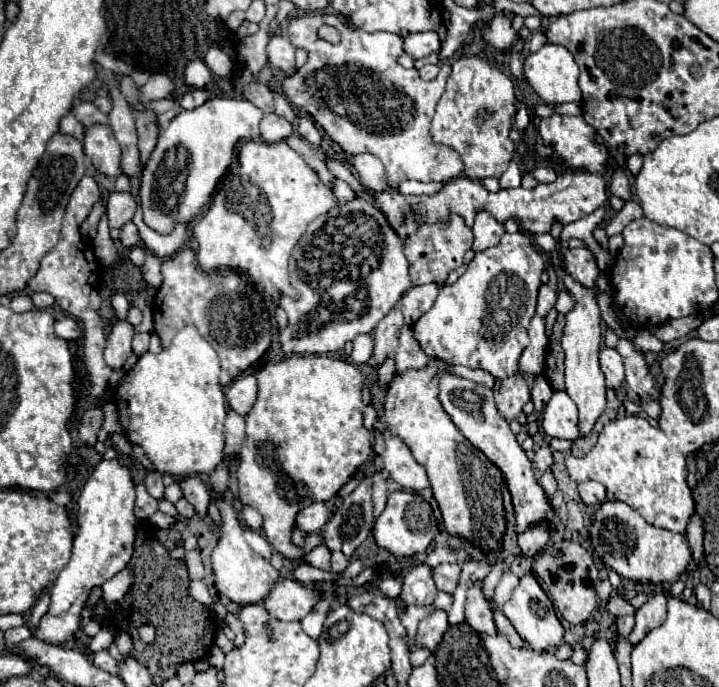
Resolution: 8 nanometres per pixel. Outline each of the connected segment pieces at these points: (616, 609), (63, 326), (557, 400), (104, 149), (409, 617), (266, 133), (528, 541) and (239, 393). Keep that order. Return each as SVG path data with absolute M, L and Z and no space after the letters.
M613 595L613 597L607 601L607 611L609 611L609 613L613 613L615 617L635 613L635 609L633 609L625 599L621 599L619 595Z
M63 317L63 319L55 321L55 335L65 339L65 341L73 341L73 339L77 339L81 335L81 329L79 329L75 319Z
M555 391L551 401L543 409L543 421L541 421L543 433L549 437L559 439L577 439L579 427L577 427L577 405L571 401L571 397L565 391Z
M93 125L85 131L83 147L95 169L107 177L121 175L121 149L109 125Z
M427 605L427 607L409 607L409 609L405 609L405 613L399 615L403 627L407 629L409 639L415 637L415 631L417 631L419 621L421 621L423 617L427 617L429 613L433 613L433 611L435 611L435 605Z
M267 113L263 119L261 119L261 137L263 141L267 143L277 143L277 141L283 141L285 137L289 137L293 133L293 125L283 119L283 117L277 117L275 113Z
M537 525L533 529L527 529L525 533L521 533L517 537L517 545L519 545L519 555L521 557L535 557L537 553L541 553L545 549L549 541L549 529L547 525Z
M253 375L237 377L227 387L229 407L241 415L247 415L257 399L257 381Z

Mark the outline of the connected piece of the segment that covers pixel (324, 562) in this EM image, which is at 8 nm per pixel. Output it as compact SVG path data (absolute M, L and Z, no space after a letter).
M317 545L311 553L307 553L303 557L305 563L313 565L313 567L319 567L323 571L329 571L329 561L331 561L331 551L327 545Z

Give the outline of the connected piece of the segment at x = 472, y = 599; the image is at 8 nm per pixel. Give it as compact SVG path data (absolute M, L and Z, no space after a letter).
M475 585L467 591L467 605L465 605L465 617L467 623L479 631L479 633L495 633L495 621L493 621L493 609L489 601L485 599L483 591Z

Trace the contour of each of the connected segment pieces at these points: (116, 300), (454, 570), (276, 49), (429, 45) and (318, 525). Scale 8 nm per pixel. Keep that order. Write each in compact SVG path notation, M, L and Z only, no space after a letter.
M117 293L117 295L113 295L111 305L113 305L113 309L115 309L117 319L119 319L119 321L125 321L125 319L127 319L127 311L131 309L129 299L127 299L123 293Z
M457 563L437 565L433 569L433 579L437 583L437 589L445 591L445 593L453 593L457 587L457 581L459 581L459 573L461 573L461 567Z
M271 37L267 45L267 57L271 67L281 69L283 73L295 73L295 47L285 37Z
M425 31L425 33L411 33L403 41L403 51L411 55L413 59L427 57L435 51L441 49L441 39L435 31Z
M313 503L305 509L301 509L301 513L297 513L297 529L301 529L305 535L313 535L319 533L323 529L323 525L329 521L329 507L325 503Z

